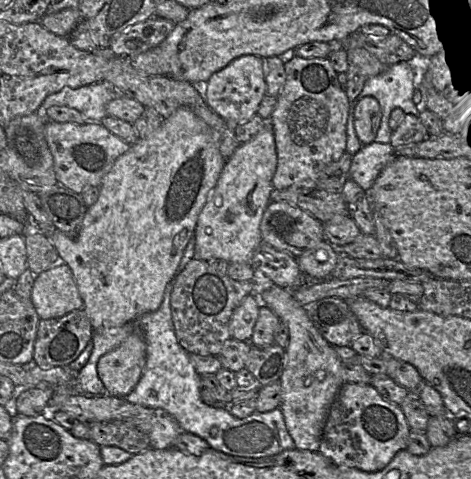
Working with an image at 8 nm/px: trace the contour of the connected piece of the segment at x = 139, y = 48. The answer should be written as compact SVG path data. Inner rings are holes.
M151 17L115 34L109 49L117 56L134 56L158 46L176 24L161 17Z

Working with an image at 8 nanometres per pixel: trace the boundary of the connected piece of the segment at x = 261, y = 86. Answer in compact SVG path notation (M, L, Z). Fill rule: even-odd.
M244 55L213 73L202 87L202 96L207 105L230 125L236 125L252 118L266 94L263 59L255 55Z

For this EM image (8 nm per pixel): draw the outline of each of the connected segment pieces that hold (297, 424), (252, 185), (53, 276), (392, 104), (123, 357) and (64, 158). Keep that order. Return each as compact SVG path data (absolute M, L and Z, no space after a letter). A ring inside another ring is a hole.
M254 270L252 282L254 284L252 295L255 295L254 298L258 301L258 307L268 307L289 331L285 366L280 377L282 388L280 409L285 425L296 449L317 452L330 408L344 383L342 361L333 346L314 327L305 308L294 299L290 290L275 285L258 270Z
M266 120L264 127L251 140L240 144L226 160L215 187L209 192L194 230L194 259L251 263L254 250L262 242L259 226L270 203L271 180L276 166L273 127Z
M62 261L35 277L30 299L40 319L61 317L83 308L72 271Z
M420 56L415 60L400 61L389 65L382 73L369 77L355 102L365 96L374 97L381 109L381 122L375 140L379 143L389 143L392 136L389 127L389 117L395 108L401 108L406 114L418 115L418 108L413 101L414 88L419 88L419 70L425 59Z
M139 333L130 334L118 347L103 355L97 372L108 395L128 395L139 382L145 362L146 344Z
M47 120L44 135L53 157L57 182L80 194L89 187L100 186L103 176L114 161L130 149L130 144L114 135L100 122L77 124Z

